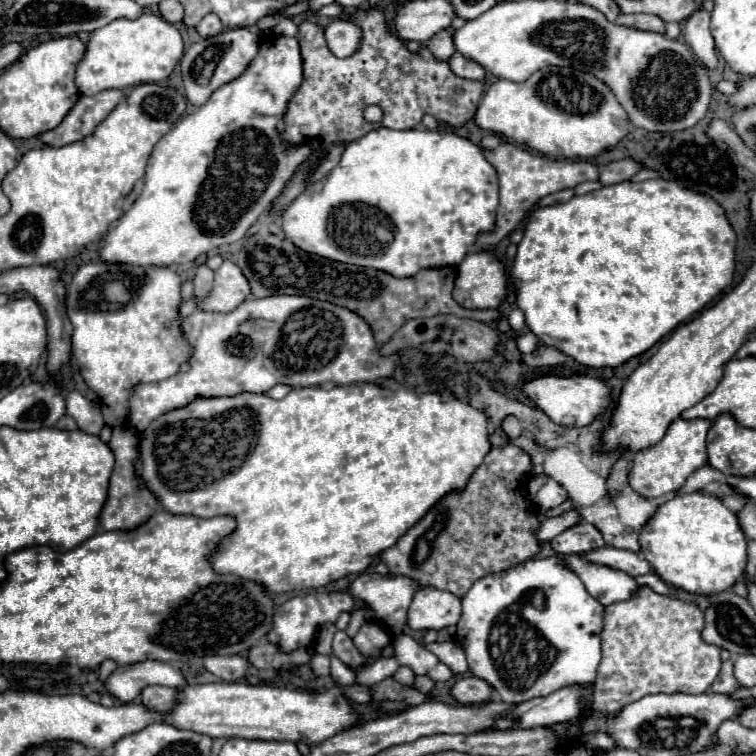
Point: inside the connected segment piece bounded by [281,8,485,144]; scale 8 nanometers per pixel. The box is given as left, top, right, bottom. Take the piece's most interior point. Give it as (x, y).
(335, 91)

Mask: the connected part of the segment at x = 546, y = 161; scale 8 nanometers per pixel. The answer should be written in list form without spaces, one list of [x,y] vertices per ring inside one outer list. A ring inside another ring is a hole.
[[[503,142],[495,150],[485,150],[485,158],[495,166],[495,170],[499,174],[499,208],[497,208],[495,230],[477,236],[477,248],[481,248],[481,250],[495,246],[505,236],[509,236],[517,228],[517,224],[525,218],[525,214],[543,196],[565,190],[565,188],[575,188],[577,184],[587,182],[587,180],[599,180],[599,174],[601,174],[601,166],[595,162],[545,158],[543,154],[533,154],[531,150],[525,150],[511,142]]]

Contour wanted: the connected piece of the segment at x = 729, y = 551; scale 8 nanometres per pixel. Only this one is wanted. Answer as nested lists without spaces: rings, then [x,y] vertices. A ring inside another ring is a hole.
[[[703,492],[671,496],[639,532],[639,542],[655,574],[697,596],[731,590],[747,566],[747,540],[737,516],[719,498]]]

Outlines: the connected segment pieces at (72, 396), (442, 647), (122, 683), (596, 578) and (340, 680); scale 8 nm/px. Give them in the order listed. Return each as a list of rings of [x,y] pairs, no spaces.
[[[71,390],[67,396],[67,414],[75,418],[75,422],[79,424],[79,428],[83,432],[89,434],[99,434],[101,426],[103,426],[103,416],[99,408],[93,408],[91,402],[79,392],[79,390]]]
[[[433,642],[427,646],[427,650],[431,650],[443,664],[447,664],[455,674],[465,674],[467,672],[467,660],[465,660],[465,652],[461,650],[461,646],[457,646],[455,642]]]
[[[145,660],[133,666],[119,666],[103,682],[119,702],[133,702],[145,686],[185,686],[185,676],[165,662]]]
[[[579,554],[563,556],[563,560],[583,580],[589,594],[593,594],[593,598],[597,598],[597,602],[601,602],[603,606],[627,600],[633,592],[639,590],[639,584],[621,570],[589,564]]]
[[[330,656],[330,662],[330,676],[336,685],[347,687],[355,684],[356,675],[350,667],[335,656]]]

